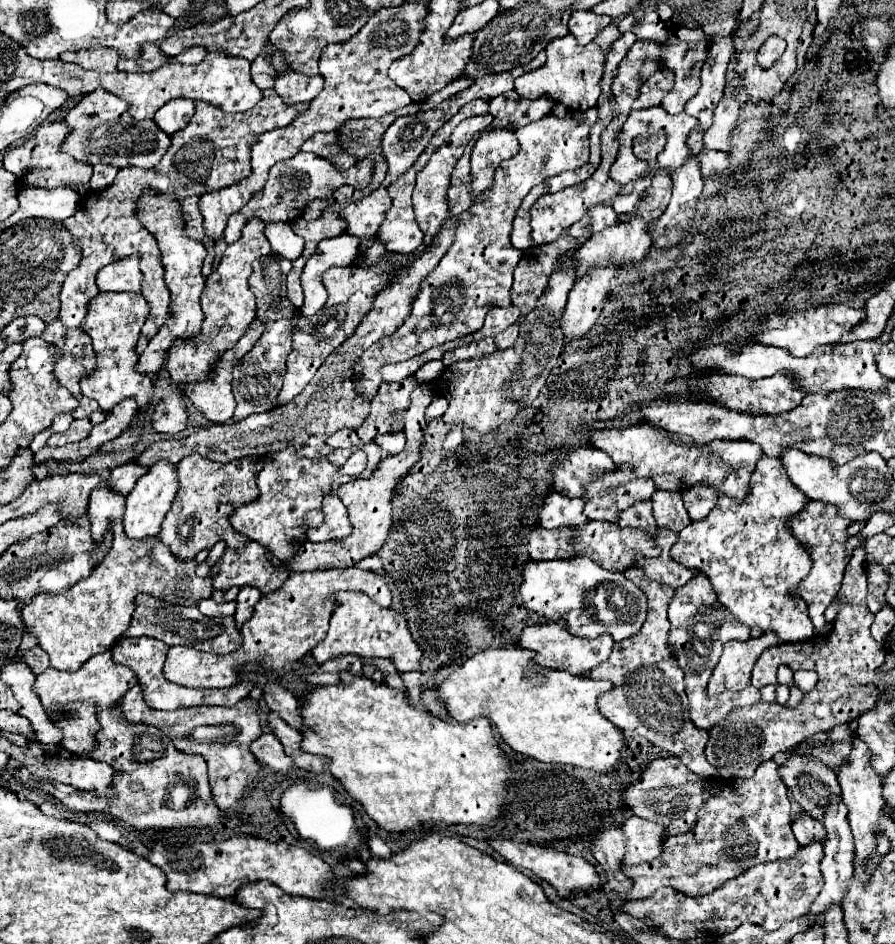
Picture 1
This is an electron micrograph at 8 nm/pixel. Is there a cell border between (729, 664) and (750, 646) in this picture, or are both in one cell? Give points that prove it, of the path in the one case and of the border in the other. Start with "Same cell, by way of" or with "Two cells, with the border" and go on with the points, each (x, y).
Same cell, by way of (730, 663)

